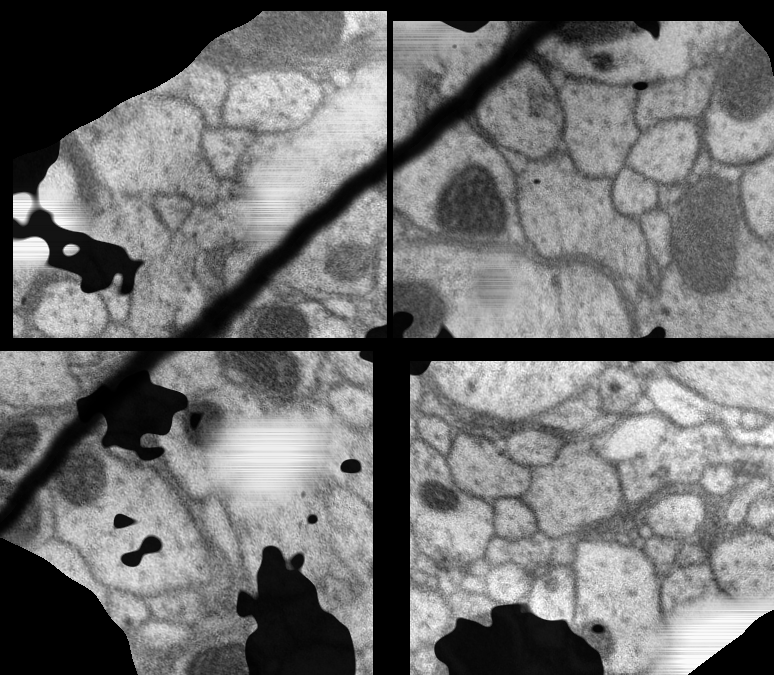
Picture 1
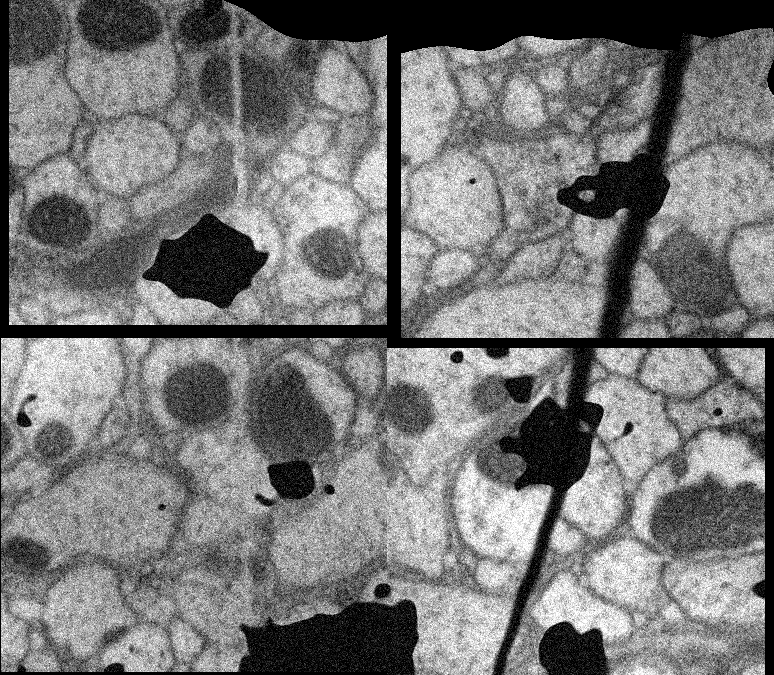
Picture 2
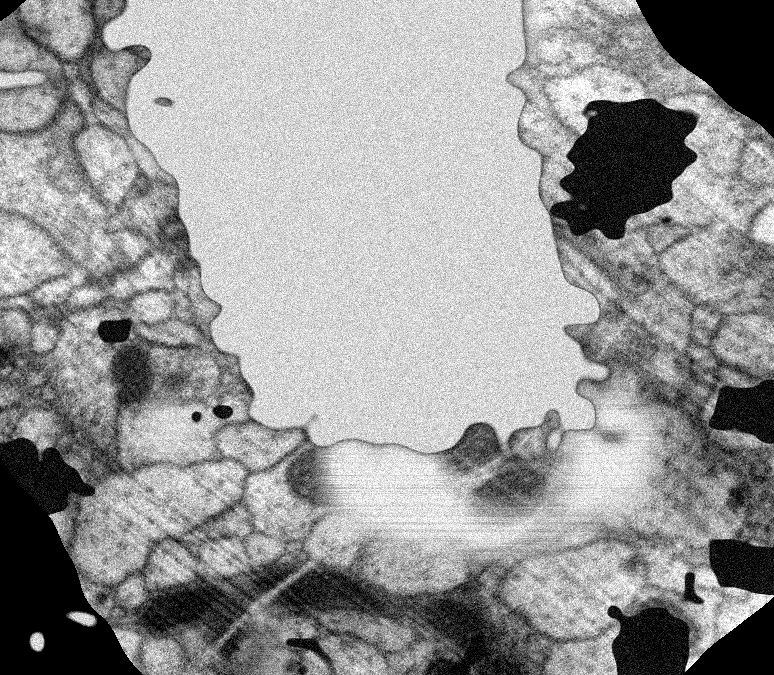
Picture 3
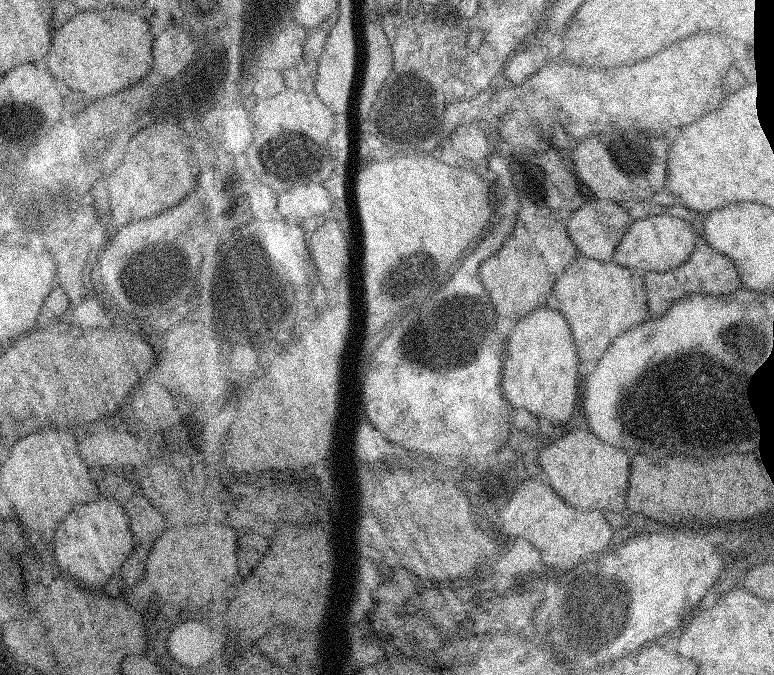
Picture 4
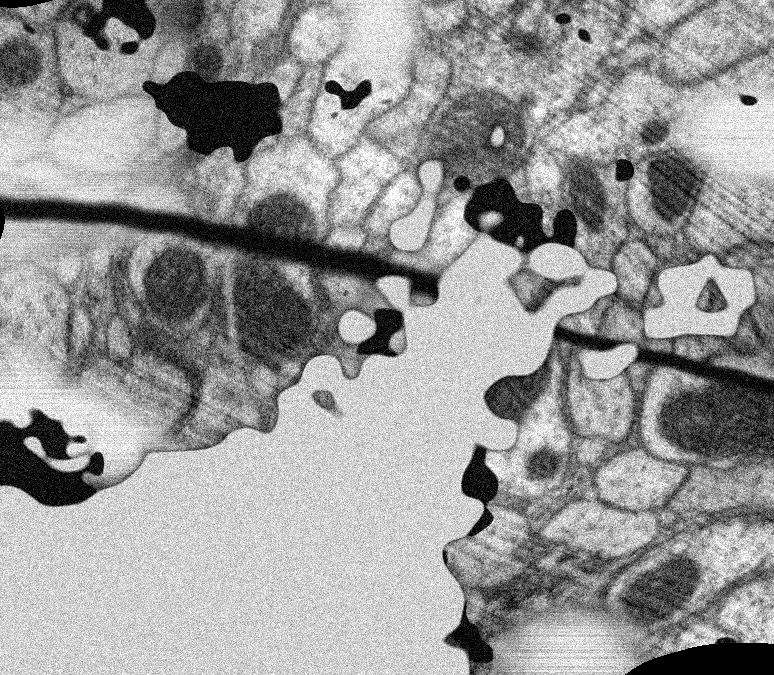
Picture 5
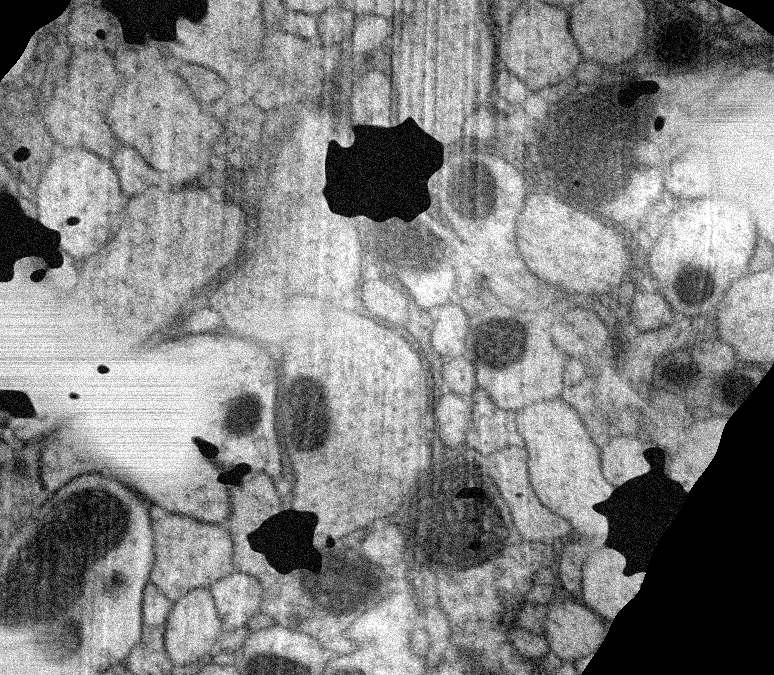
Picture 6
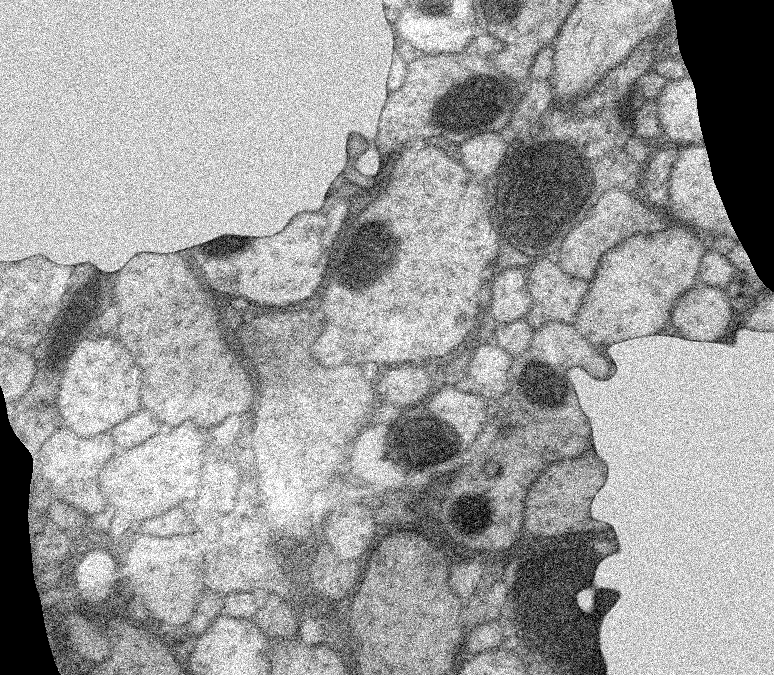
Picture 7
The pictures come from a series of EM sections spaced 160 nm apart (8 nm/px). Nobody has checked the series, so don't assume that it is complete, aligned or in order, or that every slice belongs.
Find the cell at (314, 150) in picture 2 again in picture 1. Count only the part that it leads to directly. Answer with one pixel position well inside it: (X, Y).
(509, 583)

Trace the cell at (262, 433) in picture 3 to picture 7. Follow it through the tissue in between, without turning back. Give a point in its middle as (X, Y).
(553, 292)

